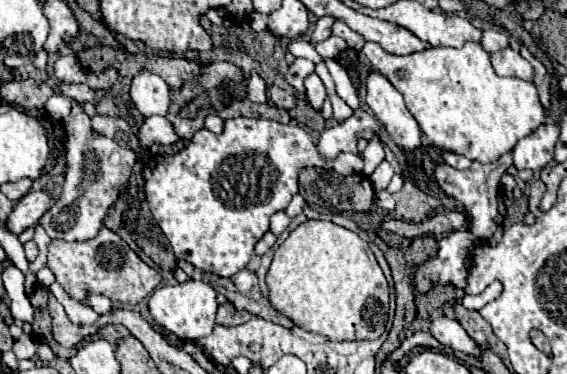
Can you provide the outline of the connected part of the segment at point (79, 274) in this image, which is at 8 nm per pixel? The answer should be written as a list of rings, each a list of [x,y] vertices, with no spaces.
[[[101,228],[99,234],[87,242],[53,240],[49,244],[47,266],[53,270],[57,282],[69,292],[69,296],[79,302],[83,300],[85,290],[89,288],[97,294],[105,294],[111,300],[137,304],[161,284],[161,274],[151,266],[147,266],[127,246],[127,242],[115,232],[111,232],[109,228]]]

